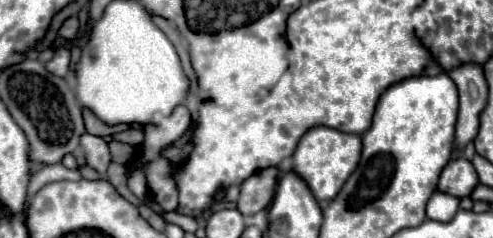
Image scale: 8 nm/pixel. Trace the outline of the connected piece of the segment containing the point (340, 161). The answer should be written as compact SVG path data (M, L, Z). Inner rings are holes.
M313 127L301 137L293 153L293 171L309 183L317 201L331 201L341 191L347 177L355 171L361 147L361 135L343 133L333 127Z

